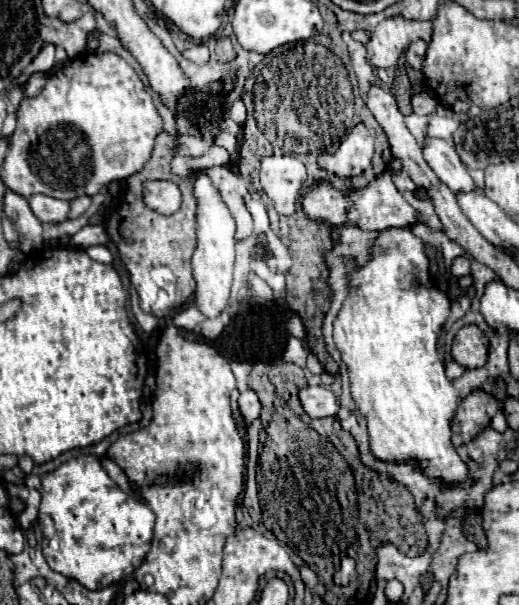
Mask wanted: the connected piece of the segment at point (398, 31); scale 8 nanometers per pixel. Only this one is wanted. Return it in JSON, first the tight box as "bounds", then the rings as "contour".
{"bounds":[366,16,432,68],"contour":[[[400,16],[380,22],[366,44],[368,64],[374,68],[396,66],[398,58],[408,48],[408,44],[412,40],[418,40],[418,38],[430,42],[432,22],[404,20]]]}

